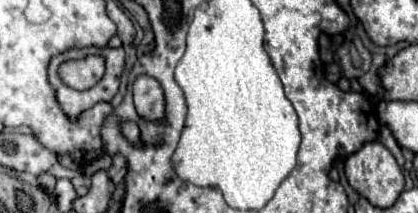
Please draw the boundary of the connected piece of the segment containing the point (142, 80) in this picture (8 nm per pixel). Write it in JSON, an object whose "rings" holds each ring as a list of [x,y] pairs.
{"rings":[[[139,76],[133,82],[133,98],[135,98],[135,108],[141,118],[149,120],[161,120],[165,114],[165,98],[161,84],[151,78],[151,76]]]}

